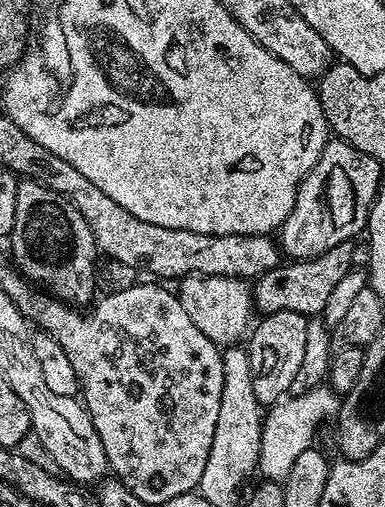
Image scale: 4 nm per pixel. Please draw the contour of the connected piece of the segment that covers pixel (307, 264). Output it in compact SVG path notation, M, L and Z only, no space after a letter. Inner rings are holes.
M353 244L334 245L326 253L313 259L297 259L281 262L280 266L270 269L265 275L259 276L252 287L252 302L257 312L269 315L279 311L293 311L299 315L309 317L319 316L324 310L326 300L334 285L346 277L348 271L353 270Z

